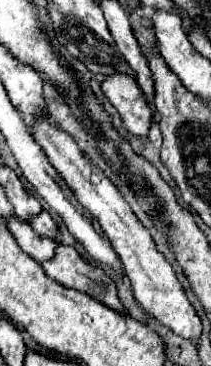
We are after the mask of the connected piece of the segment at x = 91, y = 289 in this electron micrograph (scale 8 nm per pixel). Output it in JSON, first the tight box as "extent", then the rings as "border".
{"extent":[41,244,125,314],"border":[[[59,244],[55,258],[51,258],[51,262],[43,262],[41,266],[47,276],[57,280],[65,288],[75,288],[79,292],[85,292],[91,298],[109,306],[111,310],[125,314],[125,308],[117,298],[117,288],[113,280],[105,274],[101,266],[83,262],[73,246]]]}

